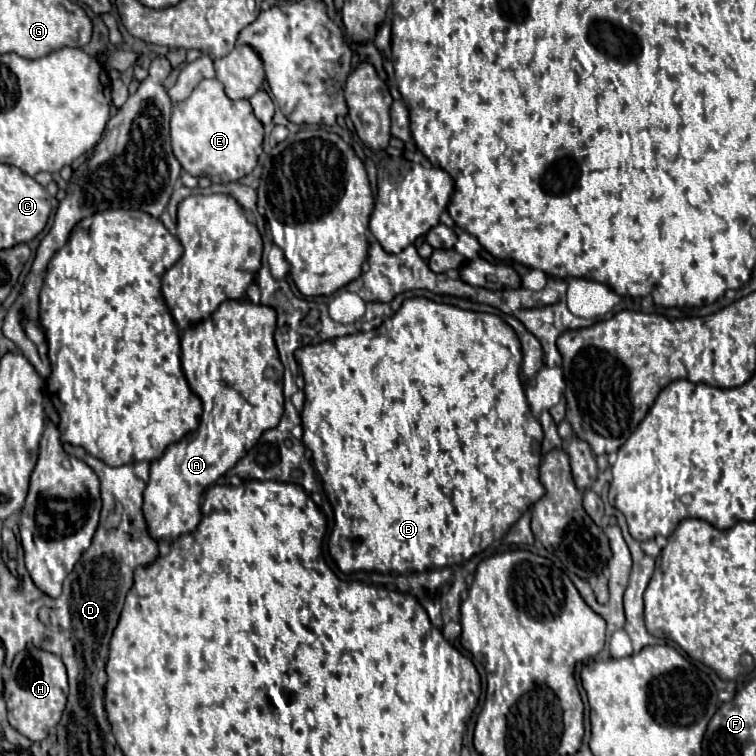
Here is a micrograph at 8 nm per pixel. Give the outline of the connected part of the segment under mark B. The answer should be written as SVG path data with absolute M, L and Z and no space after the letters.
M408 298L398 312L386 318L378 328L370 332L358 332L334 340L324 340L314 346L302 346L296 350L296 362L304 376L304 410L302 428L304 444L312 450L312 460L322 476L324 490L334 508L334 530L328 540L330 556L342 572L422 572L430 568L446 568L460 564L474 554L486 550L494 540L500 540L512 524L544 496L544 486L538 480L542 460L542 426L534 418L520 382L522 350L516 332L498 316L470 312L448 304L438 304L428 298Z

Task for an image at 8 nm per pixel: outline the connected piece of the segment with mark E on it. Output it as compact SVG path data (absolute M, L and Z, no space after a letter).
M212 78L202 80L186 100L176 102L172 108L170 138L172 152L188 174L196 178L208 176L214 184L222 184L240 180L254 170L262 154L264 128L248 100L230 100L224 94L224 86Z

